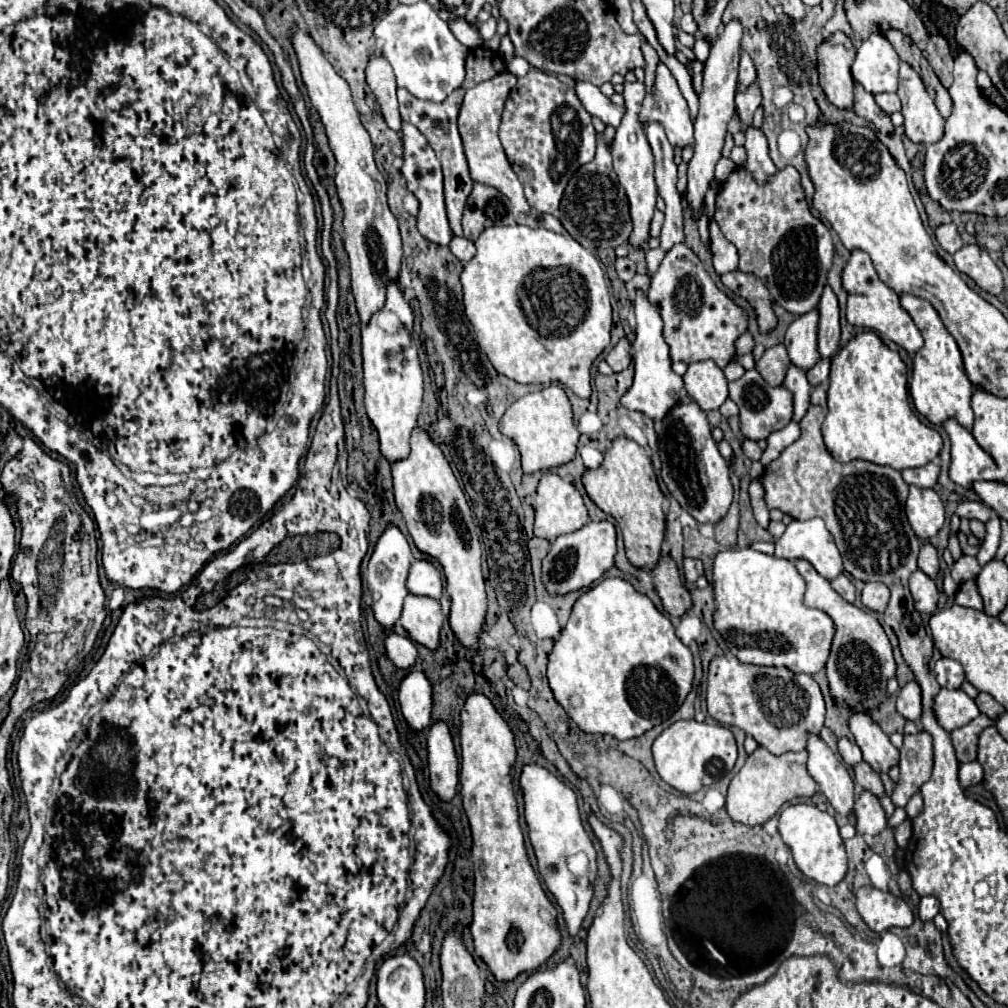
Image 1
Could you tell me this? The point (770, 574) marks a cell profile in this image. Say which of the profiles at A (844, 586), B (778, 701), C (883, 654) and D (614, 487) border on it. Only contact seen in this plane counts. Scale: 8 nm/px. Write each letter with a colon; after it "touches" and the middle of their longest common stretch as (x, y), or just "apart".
A: apart
B: touches (768, 665)
C: touches (816, 608)
D: apart

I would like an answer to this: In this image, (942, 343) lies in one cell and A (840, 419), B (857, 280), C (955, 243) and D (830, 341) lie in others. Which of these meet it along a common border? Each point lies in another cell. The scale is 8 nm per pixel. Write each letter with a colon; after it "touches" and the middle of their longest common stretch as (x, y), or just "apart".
A: touches (908, 381)
B: touches (914, 324)
C: apart
D: apart

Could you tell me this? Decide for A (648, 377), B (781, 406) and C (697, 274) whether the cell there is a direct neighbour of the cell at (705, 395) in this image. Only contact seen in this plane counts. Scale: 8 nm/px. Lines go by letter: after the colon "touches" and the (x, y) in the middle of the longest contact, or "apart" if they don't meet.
A: touches (683, 385)
B: touches (727, 388)
C: touches (710, 360)

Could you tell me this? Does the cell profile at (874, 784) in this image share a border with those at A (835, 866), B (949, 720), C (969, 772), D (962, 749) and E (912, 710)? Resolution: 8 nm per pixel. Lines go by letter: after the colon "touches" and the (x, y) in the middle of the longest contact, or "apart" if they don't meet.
A: apart
B: apart
C: apart
D: apart
E: apart

